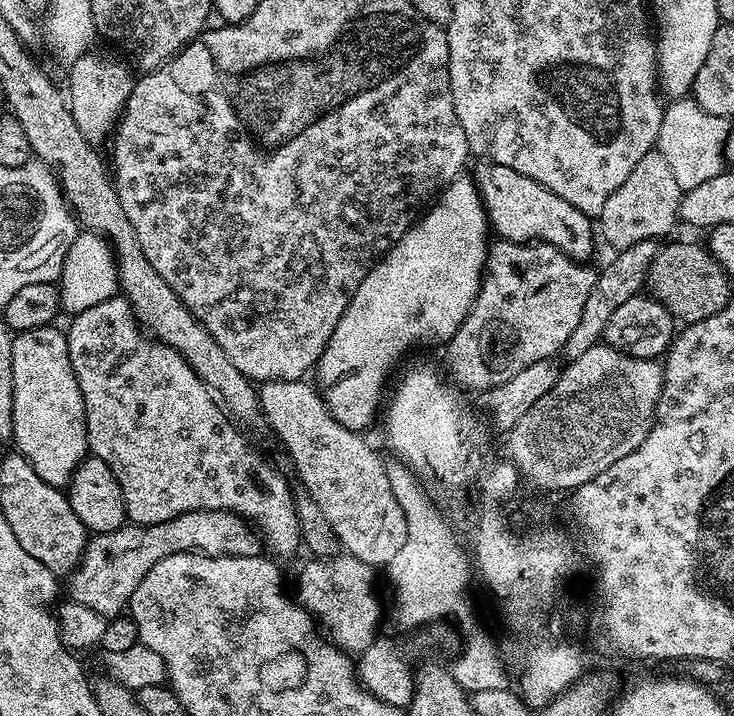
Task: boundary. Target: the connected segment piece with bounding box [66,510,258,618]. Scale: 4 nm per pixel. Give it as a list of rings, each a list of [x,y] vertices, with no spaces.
[[[190,510],[186,514],[178,514],[178,518],[170,518],[157,524],[128,522],[118,530],[102,532],[89,539],[79,564],[67,577],[67,595],[82,606],[98,611],[104,617],[118,616],[129,607],[134,590],[138,590],[138,582],[142,582],[142,578],[150,574],[150,570],[158,562],[162,562],[162,558],[179,552],[205,552],[208,556],[247,556],[250,550],[255,549],[252,547],[255,546],[256,540],[258,544],[257,533],[250,527],[249,521],[245,517],[237,516],[235,512],[226,510]]]

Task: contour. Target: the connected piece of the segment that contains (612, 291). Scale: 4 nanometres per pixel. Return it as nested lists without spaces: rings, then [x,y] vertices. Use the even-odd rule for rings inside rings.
[[[643,240],[629,248],[621,248],[616,256],[603,269],[599,269],[594,286],[590,290],[590,298],[586,298],[586,306],[582,306],[582,318],[578,318],[578,326],[574,326],[574,334],[565,342],[562,349],[563,355],[568,355],[569,361],[582,358],[590,346],[601,343],[606,322],[610,322],[610,314],[622,306],[630,298],[641,295],[648,279],[648,271],[656,257],[658,244],[656,240]]]

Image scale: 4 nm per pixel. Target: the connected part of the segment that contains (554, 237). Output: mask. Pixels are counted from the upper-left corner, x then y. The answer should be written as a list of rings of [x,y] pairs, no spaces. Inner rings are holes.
[[[491,162],[477,164],[480,165],[474,171],[474,179],[488,212],[491,231],[499,239],[513,240],[519,244],[549,244],[565,252],[574,261],[591,261],[592,247],[597,240],[593,217],[582,214],[578,206],[570,206],[566,198],[554,194],[554,190],[546,190],[546,186],[534,182],[534,178],[526,178],[526,174],[518,174],[518,170],[510,170],[510,166]]]

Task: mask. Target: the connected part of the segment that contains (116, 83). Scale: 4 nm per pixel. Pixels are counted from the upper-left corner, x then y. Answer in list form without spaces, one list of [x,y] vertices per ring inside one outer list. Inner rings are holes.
[[[99,46],[89,48],[67,69],[66,96],[71,116],[82,136],[94,146],[100,146],[103,141],[105,143],[115,131],[136,81],[135,75],[132,76],[133,69],[129,63],[113,49],[104,48]]]

